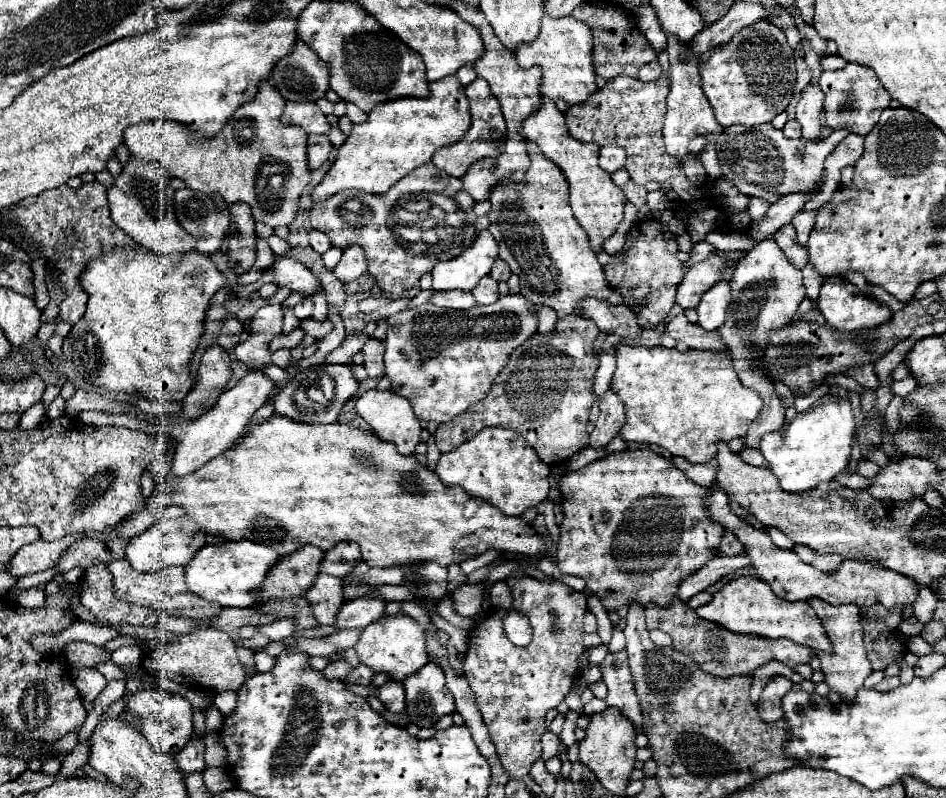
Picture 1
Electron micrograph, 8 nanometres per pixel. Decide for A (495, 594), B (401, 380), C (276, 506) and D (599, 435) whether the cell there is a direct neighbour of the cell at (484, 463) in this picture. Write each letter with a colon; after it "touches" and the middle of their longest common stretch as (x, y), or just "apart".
A: apart
B: apart
C: touches (474, 498)
D: apart

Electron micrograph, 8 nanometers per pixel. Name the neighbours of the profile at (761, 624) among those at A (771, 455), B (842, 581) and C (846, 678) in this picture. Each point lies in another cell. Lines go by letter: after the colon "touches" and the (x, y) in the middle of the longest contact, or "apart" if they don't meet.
A: apart
B: touches (779, 595)
C: touches (826, 634)

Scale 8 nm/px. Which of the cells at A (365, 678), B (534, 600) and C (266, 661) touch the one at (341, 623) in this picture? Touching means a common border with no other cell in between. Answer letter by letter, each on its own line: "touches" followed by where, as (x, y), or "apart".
A: apart
B: apart
C: apart

